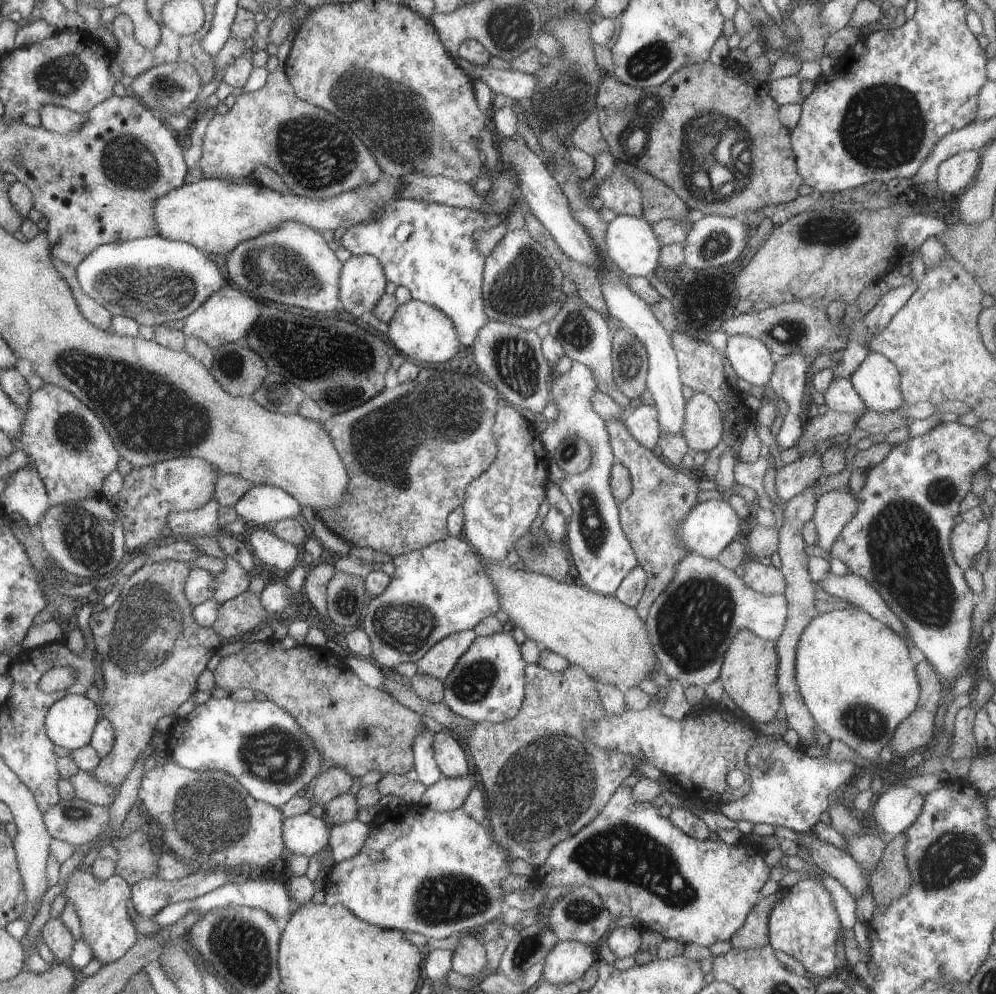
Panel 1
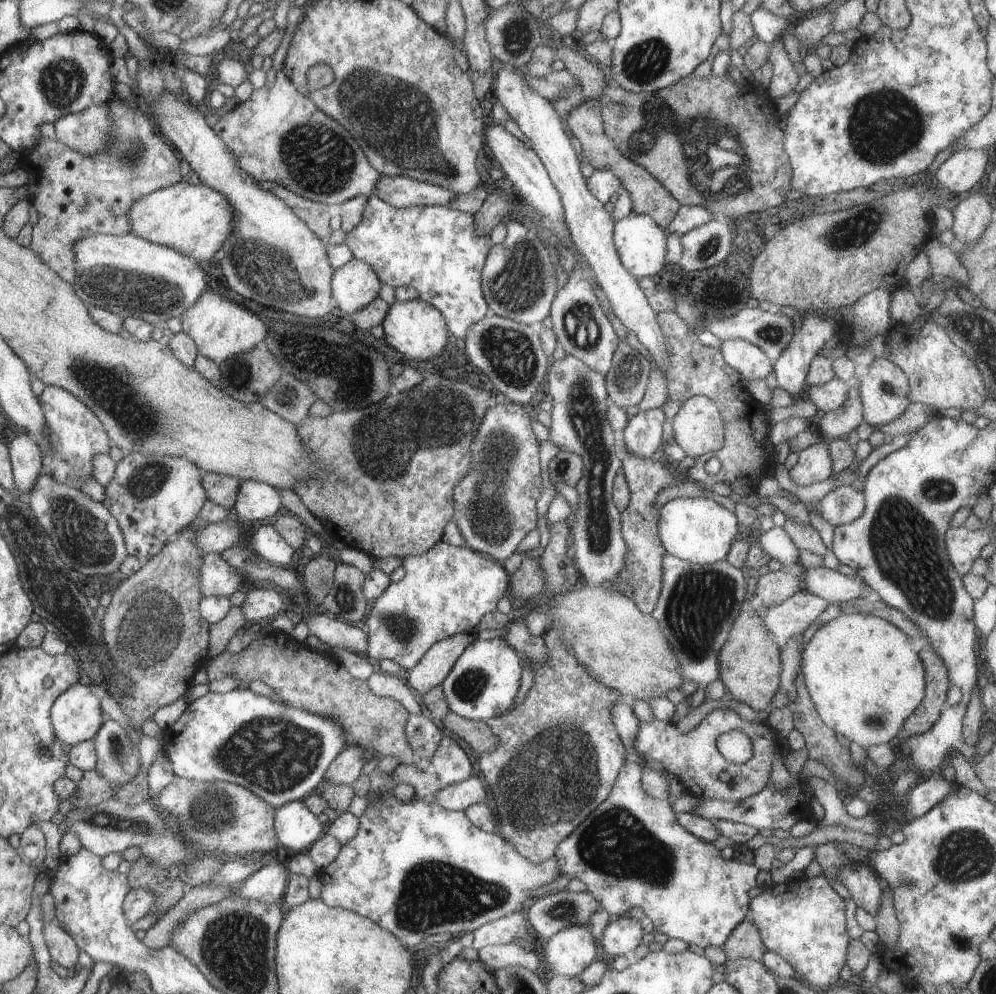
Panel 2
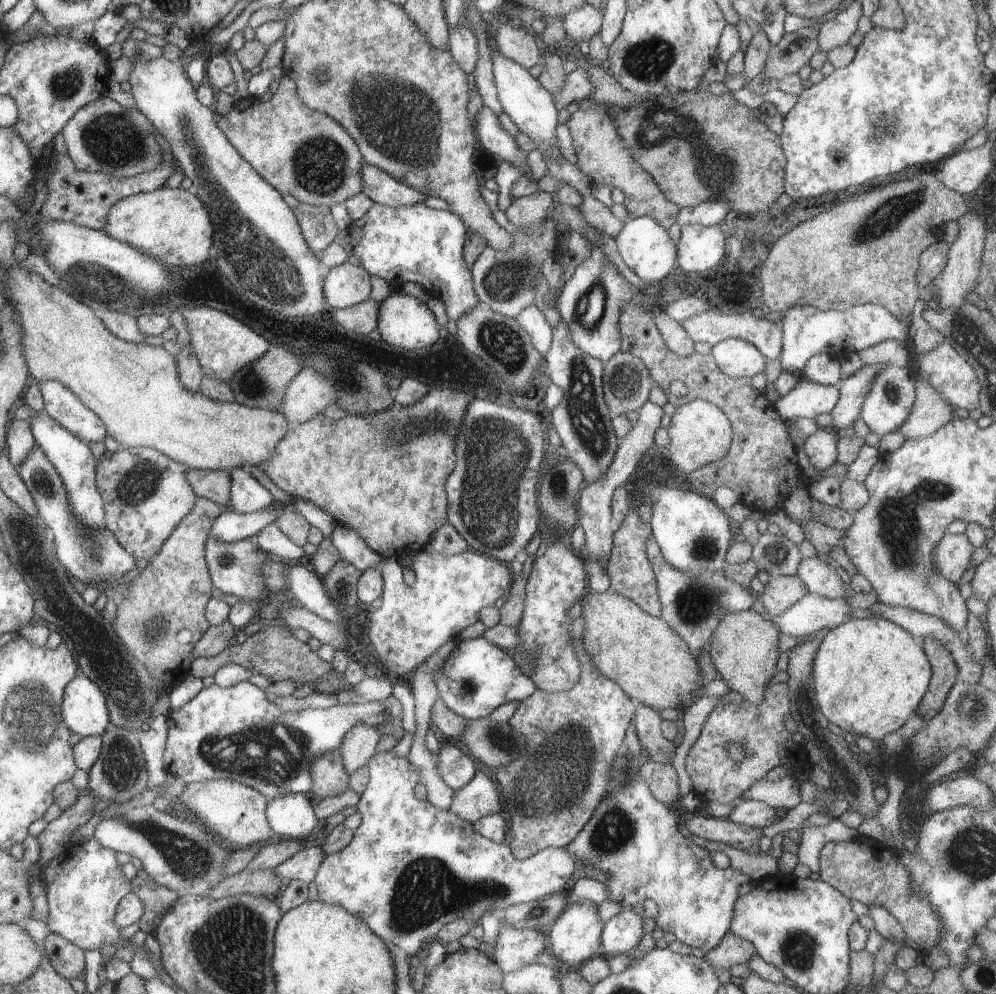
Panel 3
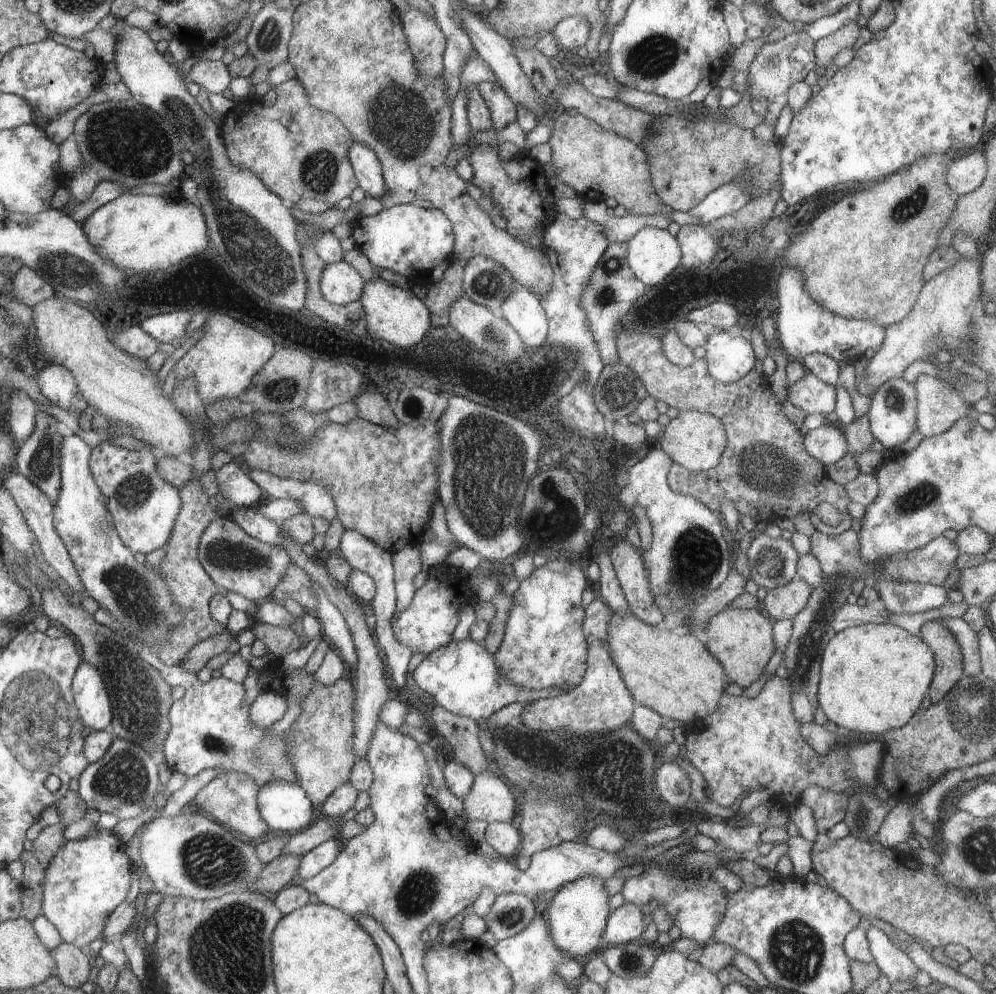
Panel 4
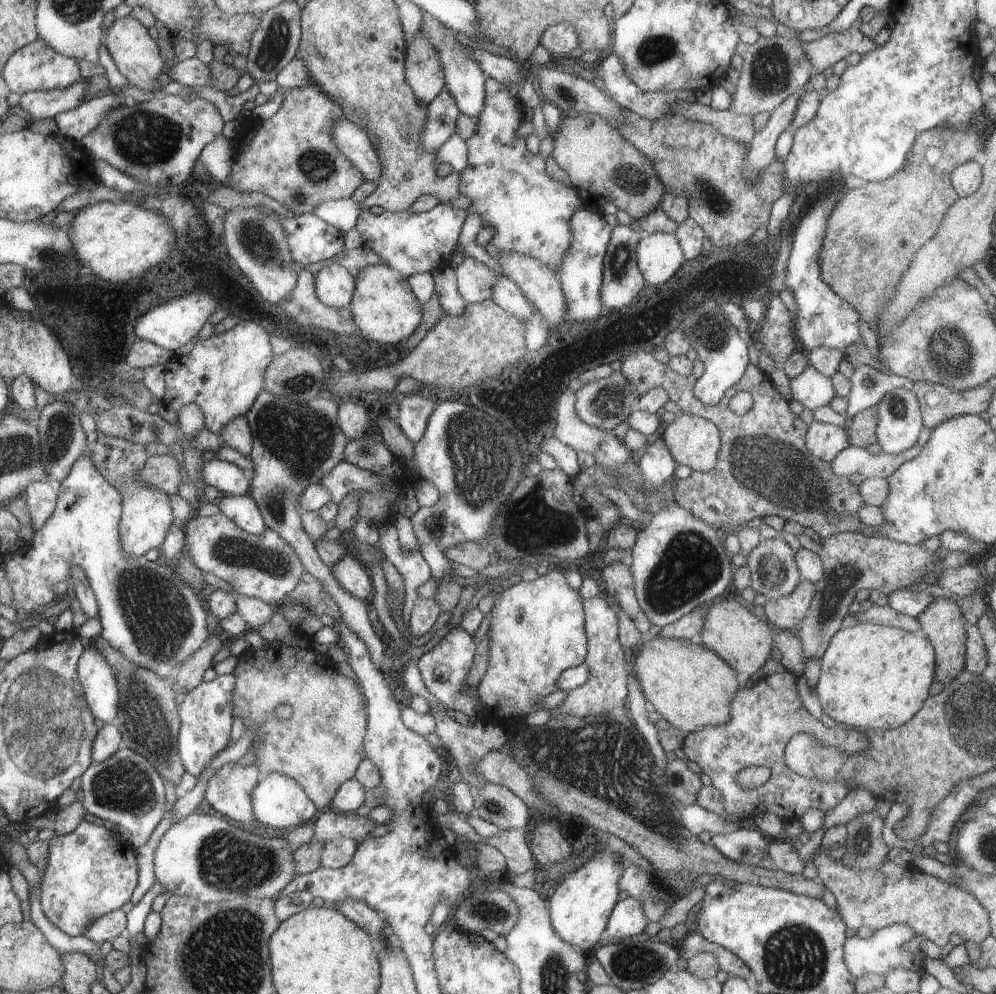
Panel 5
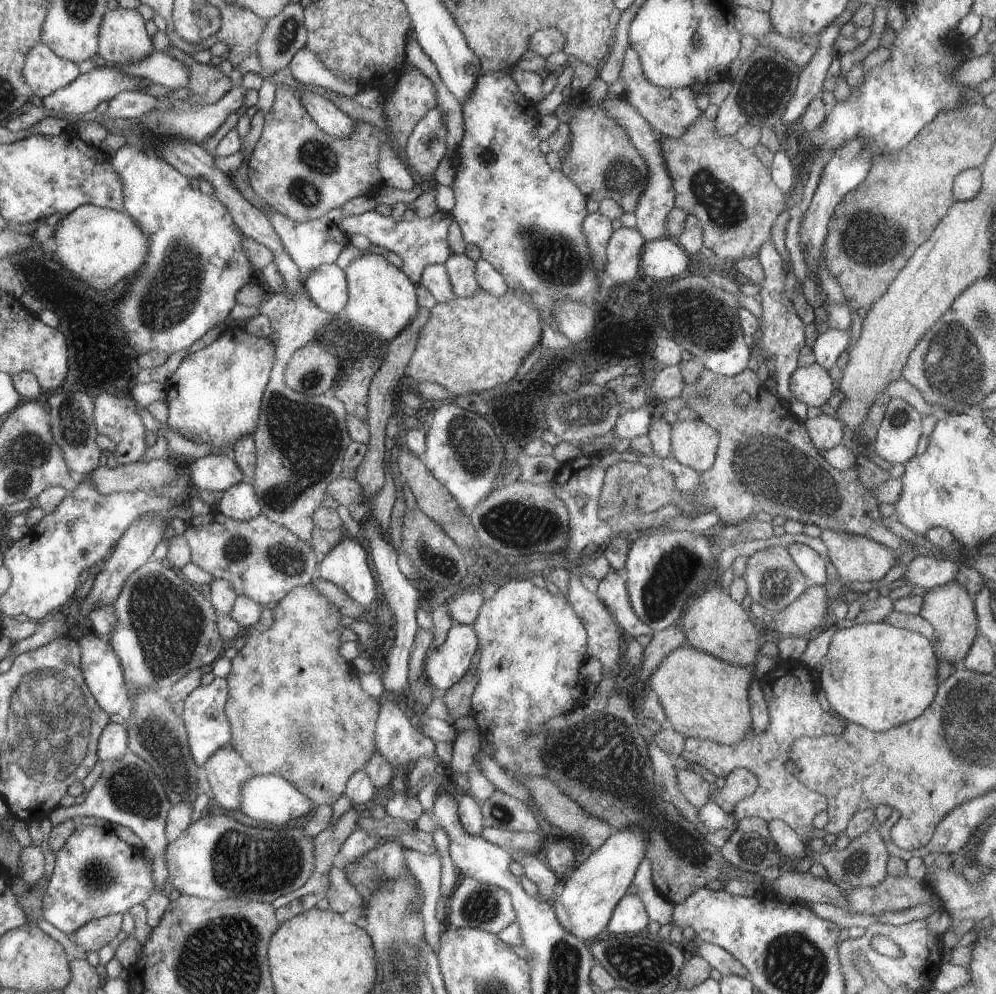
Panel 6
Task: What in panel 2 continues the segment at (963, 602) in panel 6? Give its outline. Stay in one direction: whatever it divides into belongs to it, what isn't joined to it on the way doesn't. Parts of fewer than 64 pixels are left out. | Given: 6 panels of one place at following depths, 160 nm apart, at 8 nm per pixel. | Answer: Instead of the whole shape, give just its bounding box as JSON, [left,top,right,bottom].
[899,647,951,741]

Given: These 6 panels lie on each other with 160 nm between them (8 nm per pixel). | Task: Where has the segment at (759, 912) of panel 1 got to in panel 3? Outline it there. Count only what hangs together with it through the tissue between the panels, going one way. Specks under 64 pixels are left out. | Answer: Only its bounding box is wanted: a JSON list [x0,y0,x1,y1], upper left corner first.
[703,934,756,969]

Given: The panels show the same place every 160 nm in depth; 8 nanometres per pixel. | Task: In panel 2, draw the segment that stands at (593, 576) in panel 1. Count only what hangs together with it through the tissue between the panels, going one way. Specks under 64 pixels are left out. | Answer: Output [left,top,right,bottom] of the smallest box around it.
[544,354,627,585]

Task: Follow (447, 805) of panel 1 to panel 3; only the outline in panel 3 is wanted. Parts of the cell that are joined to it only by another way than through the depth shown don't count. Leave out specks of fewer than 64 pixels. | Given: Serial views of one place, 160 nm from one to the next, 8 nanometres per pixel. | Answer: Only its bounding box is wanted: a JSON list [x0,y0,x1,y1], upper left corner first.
[449,772,503,823]

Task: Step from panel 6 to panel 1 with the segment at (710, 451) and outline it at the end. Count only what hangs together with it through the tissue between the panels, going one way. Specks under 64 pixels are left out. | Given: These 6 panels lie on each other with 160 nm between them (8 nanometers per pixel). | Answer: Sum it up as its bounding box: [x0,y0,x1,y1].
[681,393,723,454]

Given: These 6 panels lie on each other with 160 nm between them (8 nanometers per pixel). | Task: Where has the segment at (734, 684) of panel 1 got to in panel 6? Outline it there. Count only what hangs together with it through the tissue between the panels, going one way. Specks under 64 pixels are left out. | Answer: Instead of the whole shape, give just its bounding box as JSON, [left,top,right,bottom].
[678,587,764,666]

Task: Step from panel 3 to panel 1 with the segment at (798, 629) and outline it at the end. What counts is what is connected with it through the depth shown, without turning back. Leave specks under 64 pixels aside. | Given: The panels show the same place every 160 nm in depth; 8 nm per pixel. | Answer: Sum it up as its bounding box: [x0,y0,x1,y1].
[645,553,788,688]

